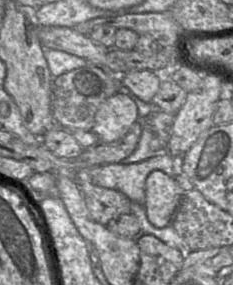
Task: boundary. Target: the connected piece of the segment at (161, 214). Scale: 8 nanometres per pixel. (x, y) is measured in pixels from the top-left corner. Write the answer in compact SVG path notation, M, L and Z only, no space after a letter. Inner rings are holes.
M160 170L152 171L145 182L145 209L156 228L171 225L183 192L174 177Z

